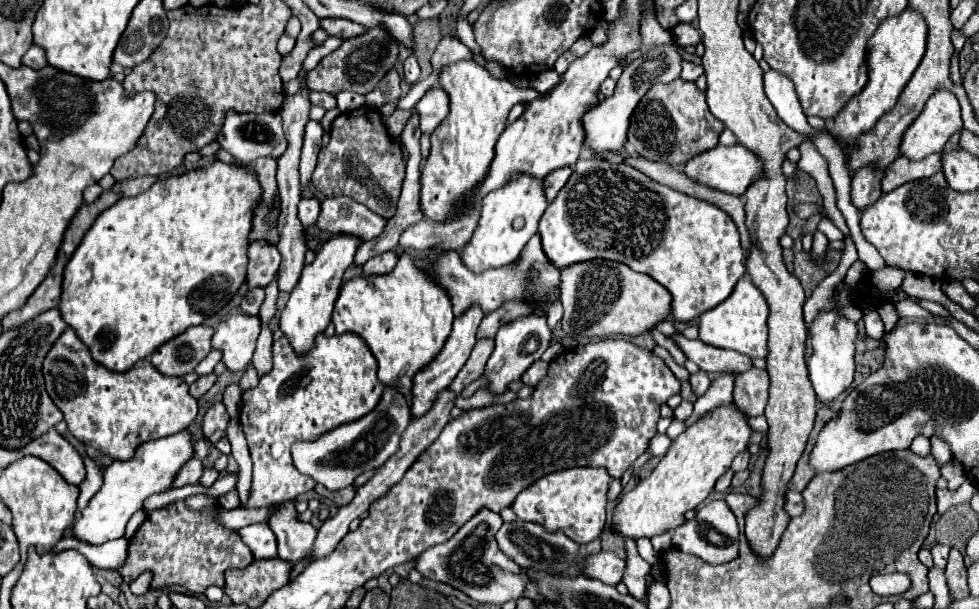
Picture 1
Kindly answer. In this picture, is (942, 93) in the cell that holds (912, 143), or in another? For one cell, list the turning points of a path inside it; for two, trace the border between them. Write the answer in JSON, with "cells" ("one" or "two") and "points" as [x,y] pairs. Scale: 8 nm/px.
{"cells":"one","points":[[921,138],[931,122]]}

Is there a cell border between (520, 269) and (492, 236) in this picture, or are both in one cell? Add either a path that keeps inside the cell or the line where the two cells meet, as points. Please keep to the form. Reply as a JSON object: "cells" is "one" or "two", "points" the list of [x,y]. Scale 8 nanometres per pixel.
{"cells":"two","points":[[459,252],[462,263],[473,274],[484,274],[484,271],[496,270],[514,263],[528,244],[528,241],[537,234]]}

